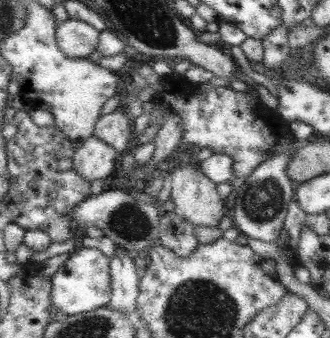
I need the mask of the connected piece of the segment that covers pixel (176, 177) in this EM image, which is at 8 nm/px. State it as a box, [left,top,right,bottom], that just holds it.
[169,161,223,227]

